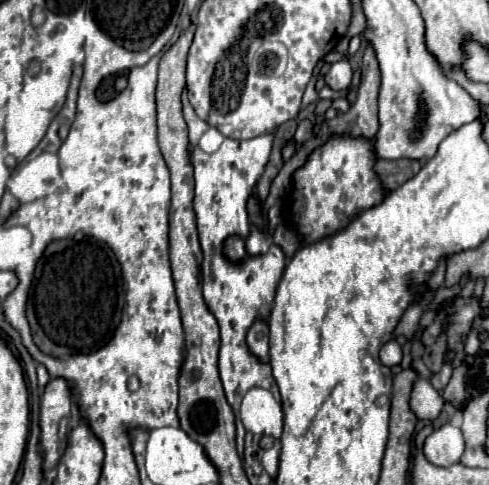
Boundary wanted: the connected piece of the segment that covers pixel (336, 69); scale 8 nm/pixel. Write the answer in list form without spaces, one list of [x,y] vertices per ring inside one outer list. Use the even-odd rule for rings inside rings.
[[[340,60],[334,62],[326,74],[326,84],[330,88],[348,88],[348,84],[352,82],[352,68],[348,64],[348,60]]]

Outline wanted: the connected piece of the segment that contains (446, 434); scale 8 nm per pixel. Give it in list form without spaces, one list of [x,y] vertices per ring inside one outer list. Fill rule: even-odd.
[[[444,424],[444,426],[436,428],[424,440],[422,452],[424,452],[426,460],[436,464],[436,466],[452,466],[452,464],[456,464],[460,460],[462,452],[464,452],[462,430],[452,426],[452,424]]]

